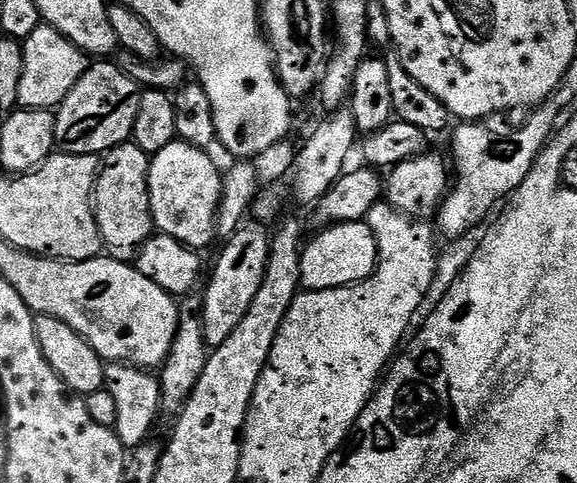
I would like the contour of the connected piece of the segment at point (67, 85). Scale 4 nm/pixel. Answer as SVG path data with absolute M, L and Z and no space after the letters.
M41 25L30 33L28 39L23 40L24 68L22 69L22 81L18 89L20 98L19 106L24 109L43 111L45 109L55 109L60 106L60 102L78 85L78 81L90 66L89 56L85 55L69 41L58 33L58 29Z

